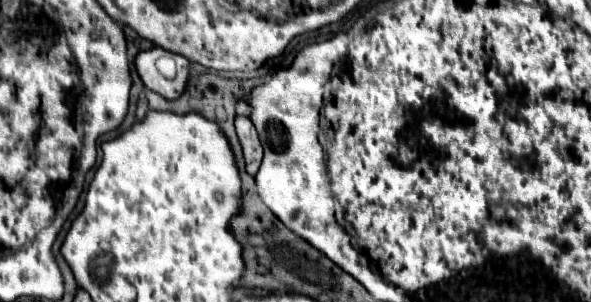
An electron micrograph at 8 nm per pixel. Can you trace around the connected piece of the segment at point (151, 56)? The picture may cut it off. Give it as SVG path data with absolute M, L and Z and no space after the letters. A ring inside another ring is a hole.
M158 46L138 52L138 56L134 58L138 76L142 78L144 86L158 92L160 96L174 100L176 96L180 96L180 92L186 86L188 80L188 60L180 54L162 50ZM160 60L168 60L168 64L174 66L174 74L166 74L160 70Z

